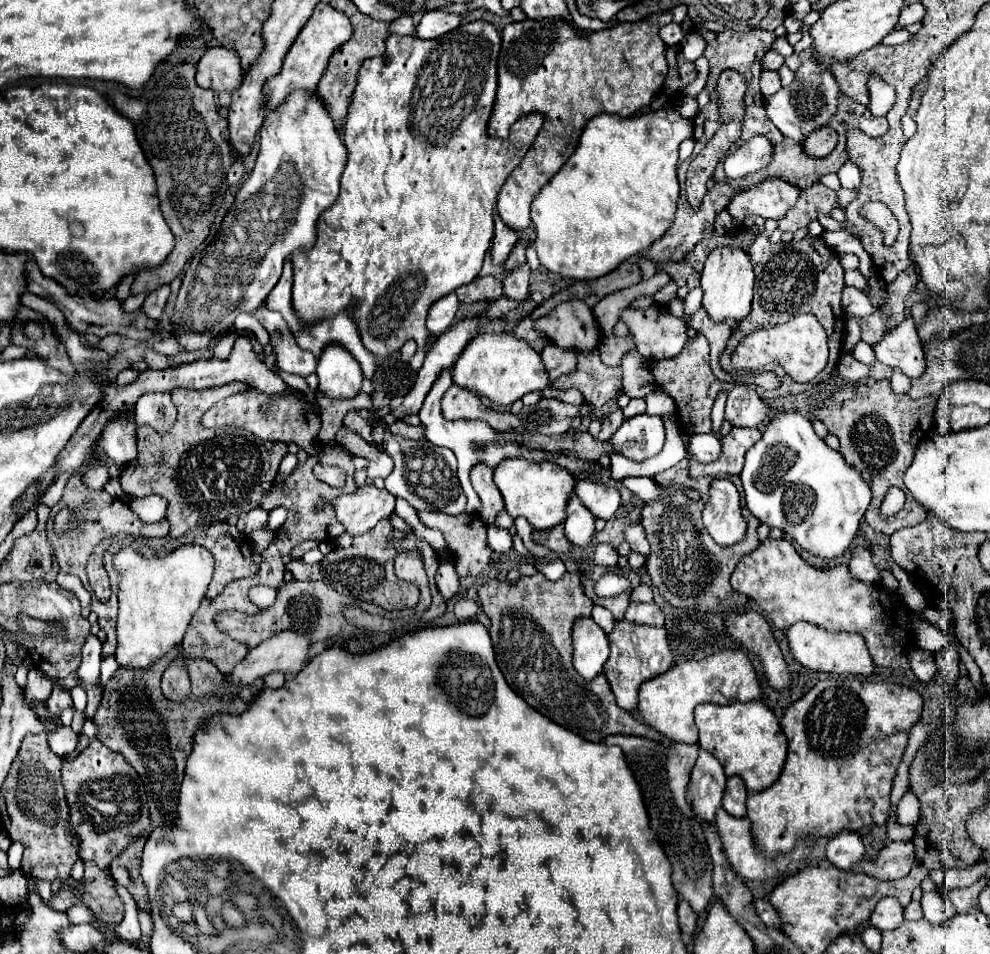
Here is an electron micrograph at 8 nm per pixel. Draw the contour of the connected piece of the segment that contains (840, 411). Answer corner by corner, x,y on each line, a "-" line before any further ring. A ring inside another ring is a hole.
887,380
877,382
873,386
841,386
835,388
825,404
817,404
813,410
813,416
821,418
825,422
829,434
835,434
839,438
839,452
845,456
845,462
853,466
857,472
861,472
863,480
871,488
871,504
865,512
865,522
883,534
893,534
899,528
905,526
917,526
927,518
925,506
921,506
905,488
903,474
913,462
913,452
917,448
917,442
929,432
931,424
935,424
935,410
937,410
937,398
919,398
913,400
909,396
897,396
893,394
-
891,486
897,486
905,492
907,500
899,514
885,518
881,514
881,502

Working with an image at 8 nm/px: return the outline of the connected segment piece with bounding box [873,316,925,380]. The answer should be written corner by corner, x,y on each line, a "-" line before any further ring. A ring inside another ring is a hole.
911,316
893,328
885,340
881,340
881,344
875,344
873,350
881,364
889,366
891,370
901,370
911,380
923,376
925,372
925,354

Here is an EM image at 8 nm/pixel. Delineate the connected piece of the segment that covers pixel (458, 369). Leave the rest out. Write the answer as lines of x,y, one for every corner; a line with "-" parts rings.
511,332
477,334
465,346
463,354
457,360
457,366
451,368
451,376
455,384
489,398
495,406
511,406
527,392
543,390
549,384
549,374
537,350

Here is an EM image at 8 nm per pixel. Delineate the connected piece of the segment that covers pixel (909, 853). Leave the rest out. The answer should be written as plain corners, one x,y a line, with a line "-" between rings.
905,840
889,842
885,848
881,848
875,854
875,858
863,860
859,864
859,870
877,880
899,880
909,874
913,856
915,856
913,842
905,842

